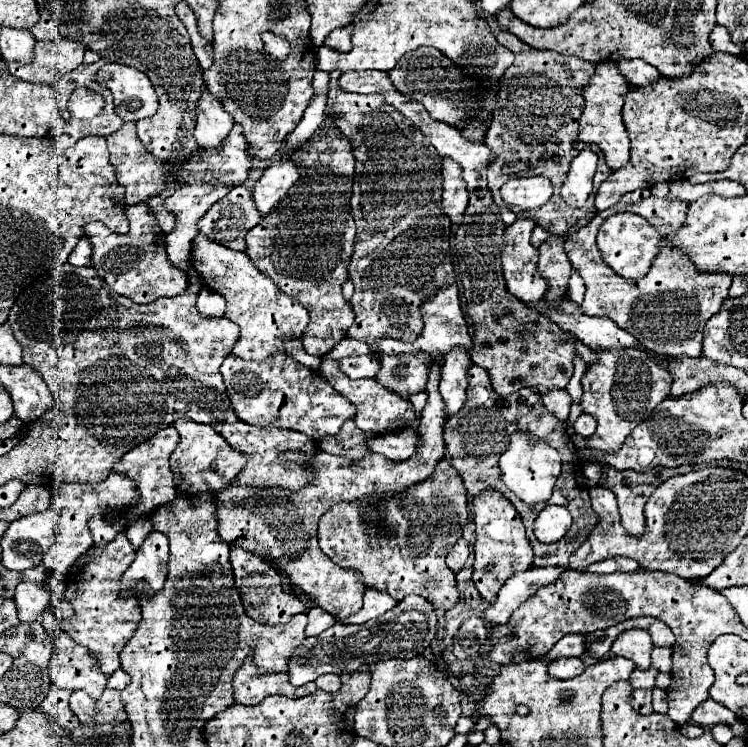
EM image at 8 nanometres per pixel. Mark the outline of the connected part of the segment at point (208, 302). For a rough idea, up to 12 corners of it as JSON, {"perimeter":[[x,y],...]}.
{"perimeter":[[203,289],[197,297],[199,313],[223,317],[225,299]]}

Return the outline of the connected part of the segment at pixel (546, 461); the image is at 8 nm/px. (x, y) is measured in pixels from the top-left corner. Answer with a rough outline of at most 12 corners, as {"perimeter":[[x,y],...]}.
{"perimeter":[[515,433],[499,459],[505,485],[529,505],[551,497],[560,455]]}

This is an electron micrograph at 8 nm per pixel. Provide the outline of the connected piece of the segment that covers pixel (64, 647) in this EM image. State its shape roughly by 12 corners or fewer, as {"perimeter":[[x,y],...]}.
{"perimeter":[[55,635],[51,681],[99,699],[107,677],[69,635]]}

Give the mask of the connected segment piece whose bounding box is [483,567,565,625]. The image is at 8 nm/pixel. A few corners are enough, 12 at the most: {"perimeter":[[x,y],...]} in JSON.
{"perimeter":[[533,567],[515,573],[483,613],[493,625],[539,587],[555,583],[563,567]]}

